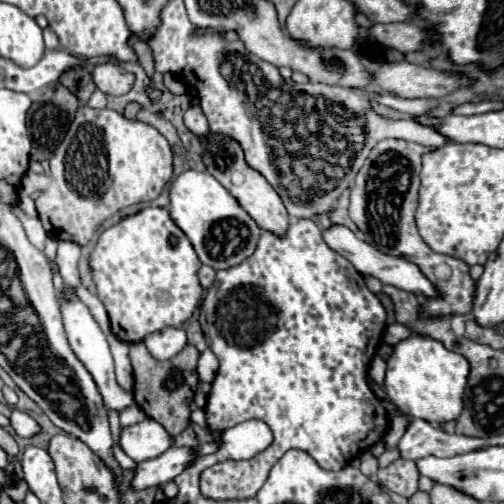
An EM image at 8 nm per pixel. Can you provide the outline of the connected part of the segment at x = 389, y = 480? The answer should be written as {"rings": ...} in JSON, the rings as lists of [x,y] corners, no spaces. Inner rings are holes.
{"rings":[[[395,460],[393,464],[389,464],[387,468],[379,470],[377,472],[377,478],[379,482],[391,490],[391,492],[397,492],[405,498],[413,496],[417,492],[417,480],[419,480],[419,470],[415,466],[413,460]]]}

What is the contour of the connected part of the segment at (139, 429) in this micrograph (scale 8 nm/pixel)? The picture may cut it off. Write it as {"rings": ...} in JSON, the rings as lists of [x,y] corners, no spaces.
{"rings":[[[145,418],[143,422],[121,430],[121,448],[135,462],[157,458],[173,444],[175,438],[153,418]]]}

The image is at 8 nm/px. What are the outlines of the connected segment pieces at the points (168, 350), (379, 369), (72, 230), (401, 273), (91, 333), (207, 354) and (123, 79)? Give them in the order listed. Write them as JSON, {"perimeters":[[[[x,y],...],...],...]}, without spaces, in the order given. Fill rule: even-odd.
{"perimeters":[[[[163,328],[159,332],[149,334],[143,344],[153,358],[169,360],[187,346],[187,334],[183,328]]],[[[375,354],[375,358],[371,360],[371,366],[369,366],[369,374],[377,384],[383,384],[383,378],[385,378],[385,358],[383,356]]],[[[81,106],[63,142],[55,150],[55,156],[51,158],[49,174],[25,176],[25,190],[39,190],[35,206],[43,222],[43,228],[47,230],[49,236],[73,240],[79,246],[85,246],[95,234],[95,230],[121,208],[155,200],[163,192],[171,174],[173,174],[173,152],[167,138],[159,130],[155,130],[151,124],[129,120],[123,114],[109,108],[95,110],[89,106]]],[[[331,226],[331,230],[325,230],[323,232],[323,240],[327,242],[327,246],[331,250],[335,250],[337,254],[341,254],[343,258],[347,258],[355,270],[359,270],[363,276],[375,276],[377,280],[381,280],[383,284],[391,284],[391,286],[397,286],[401,290],[407,290],[415,296],[425,296],[425,298],[437,298],[439,296],[439,290],[435,288],[435,284],[419,270],[417,264],[401,258],[401,256],[389,256],[389,254],[383,254],[379,252],[377,248],[373,248],[371,244],[367,244],[365,240],[357,238],[349,228],[345,226]]],[[[63,288],[63,300],[59,300],[61,306],[61,314],[63,314],[63,326],[69,338],[69,346],[75,352],[75,356],[83,362],[83,366],[87,368],[87,372],[93,376],[97,390],[103,396],[103,404],[107,410],[125,410],[129,406],[133,406],[133,394],[127,394],[127,390],[123,390],[117,380],[115,380],[115,372],[113,372],[113,356],[109,350],[109,342],[107,336],[103,334],[103,330],[99,328],[99,324],[95,322],[95,318],[91,316],[91,312],[87,310],[87,306],[79,300],[79,296],[71,290],[71,288]]],[[[205,350],[199,358],[199,364],[197,364],[197,372],[199,372],[201,382],[211,382],[215,378],[217,368],[219,368],[219,360],[215,358],[215,354],[211,350]]],[[[105,62],[91,70],[95,86],[111,96],[123,96],[131,90],[135,82],[135,74],[125,72],[117,62]]]]}

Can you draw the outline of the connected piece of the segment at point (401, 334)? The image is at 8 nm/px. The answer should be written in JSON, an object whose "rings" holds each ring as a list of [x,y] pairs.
{"rings":[[[391,324],[385,328],[385,334],[383,334],[383,344],[389,344],[389,346],[395,346],[397,342],[405,340],[407,336],[411,336],[411,332],[407,330],[407,326],[401,326],[401,324]]]}

